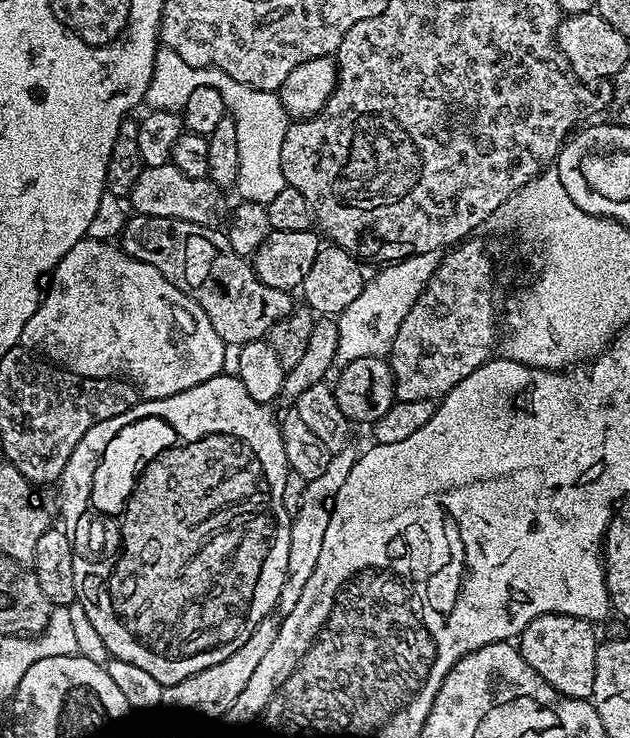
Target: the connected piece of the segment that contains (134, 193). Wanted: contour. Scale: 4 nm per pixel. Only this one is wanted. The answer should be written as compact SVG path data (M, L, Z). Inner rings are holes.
M172 163L162 166L143 167L135 182L131 183L128 200L132 210L141 216L178 218L179 221L194 222L195 225L211 227L215 222L218 195L215 185L207 177L187 178Z

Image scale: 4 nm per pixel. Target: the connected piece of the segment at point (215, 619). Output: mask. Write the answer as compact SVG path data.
M235 374L215 376L190 390L182 390L161 400L141 399L122 414L106 418L106 422L98 422L86 430L82 442L74 446L70 462L66 462L58 489L60 508L65 518L76 520L70 527L76 600L82 610L86 610L86 618L90 618L90 626L94 626L109 657L139 666L162 686L176 684L190 674L225 660L236 649L236 645L250 638L252 631L267 616L273 615L286 582L286 562L290 558L292 516L282 504L282 488L289 471L284 437L277 417L272 417L265 405L254 402L254 398L246 394L246 386L242 386L240 377Z

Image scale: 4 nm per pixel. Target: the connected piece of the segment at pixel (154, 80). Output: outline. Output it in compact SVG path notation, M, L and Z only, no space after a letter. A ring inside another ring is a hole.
M160 46L156 49L152 77L144 94L143 103L149 104L147 107L152 110L179 113L184 107L186 98L190 98L190 90L198 86L214 86L218 90L218 94L222 94L222 102L227 115L231 116L234 122L234 130L238 134L238 174L236 175L234 192L240 195L238 197L241 201L266 206L286 187L282 174L282 142L286 138L290 117L282 106L279 95L276 92L267 92L266 90L254 90L242 82L234 82L234 78L230 78L225 72L217 68L190 66L186 62L182 62L182 58L178 58L178 54L174 54L174 50Z

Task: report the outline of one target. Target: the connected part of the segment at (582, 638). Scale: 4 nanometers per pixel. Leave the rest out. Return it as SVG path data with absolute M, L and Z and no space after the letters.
M553 612L542 614L538 618L534 618L534 622L530 622L526 626L526 630L520 633L518 647L522 658L526 658L529 666L550 686L554 686L554 690L558 690L563 696L587 700L594 690L595 652L598 645L598 637L596 638L596 632L592 628L595 627L589 621L577 616L554 614Z

